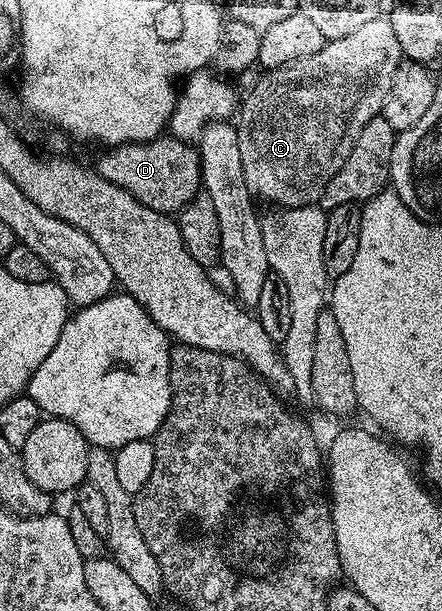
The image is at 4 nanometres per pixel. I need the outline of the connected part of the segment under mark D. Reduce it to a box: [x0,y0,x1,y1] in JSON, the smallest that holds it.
[96,135,202,215]

